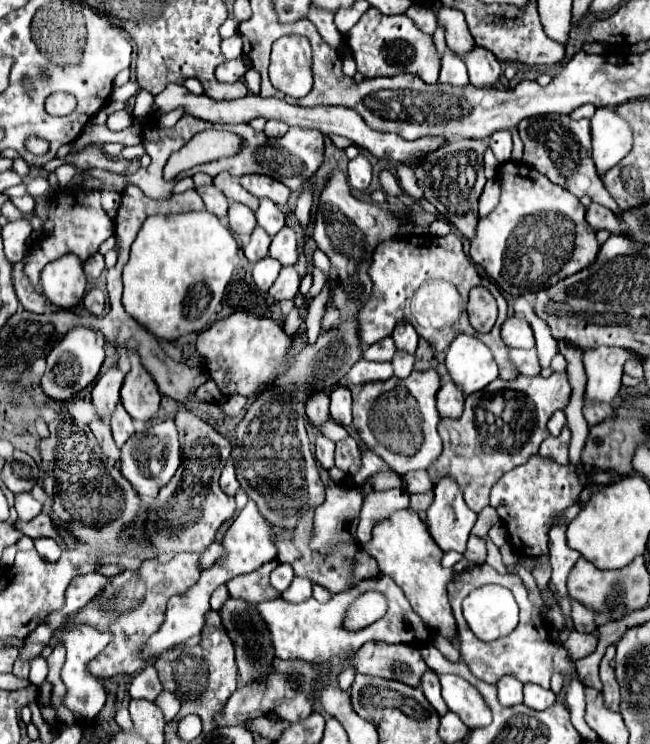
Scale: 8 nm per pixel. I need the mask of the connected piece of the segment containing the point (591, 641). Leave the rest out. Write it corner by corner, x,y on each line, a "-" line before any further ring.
574,629
570,631
568,639
564,641
564,647
566,647
572,661
578,661
578,659
590,655
596,649
596,645
598,645
598,637
594,633
586,635
586,633
578,633

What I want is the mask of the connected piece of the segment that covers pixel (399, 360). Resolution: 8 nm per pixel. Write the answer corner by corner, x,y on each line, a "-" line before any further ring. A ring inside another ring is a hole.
396,351
394,359
392,359
392,367
394,367
394,377
398,377
398,379
408,377
410,371
412,371
412,367
414,367
414,355

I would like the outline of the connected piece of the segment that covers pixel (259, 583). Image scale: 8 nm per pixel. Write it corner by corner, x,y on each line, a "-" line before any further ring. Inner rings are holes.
274,559
270,563
266,563
266,565
262,565
260,569
256,569
254,573
230,579
226,583
230,595
236,597
236,599
250,601
250,603
262,603
262,601
270,601
270,599
280,597
280,593
268,581
272,569
277,567
278,564
279,562

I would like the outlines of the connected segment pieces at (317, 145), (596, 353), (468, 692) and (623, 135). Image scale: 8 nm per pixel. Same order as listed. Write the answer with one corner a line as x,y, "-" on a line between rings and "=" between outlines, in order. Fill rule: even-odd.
242,123
242,125
224,125
218,127
224,131
232,131
242,139
242,149
238,155
234,157
226,157
220,161
212,161
212,163
204,163
198,165
190,171
190,175
194,173
208,173
210,177
216,177
220,171
228,171
232,177
242,177
248,173
260,173
260,175
270,175
278,181
282,181
284,185
288,185
292,191
300,189
320,167
322,157
324,157
324,135
318,133
316,129
302,129
302,127
292,127
284,137
266,137
262,131
258,133
256,129
252,129
250,125
=
598,347
584,351
584,367
588,375
586,399
590,403
612,403
620,393
622,365
634,359
634,353
618,347
=
440,675
442,697
450,711
454,711
470,727
482,727
492,721
492,713
486,707
482,695
474,685
458,675
=
600,107
592,117
592,159
598,175
620,163
632,149
630,123
618,117
616,109

